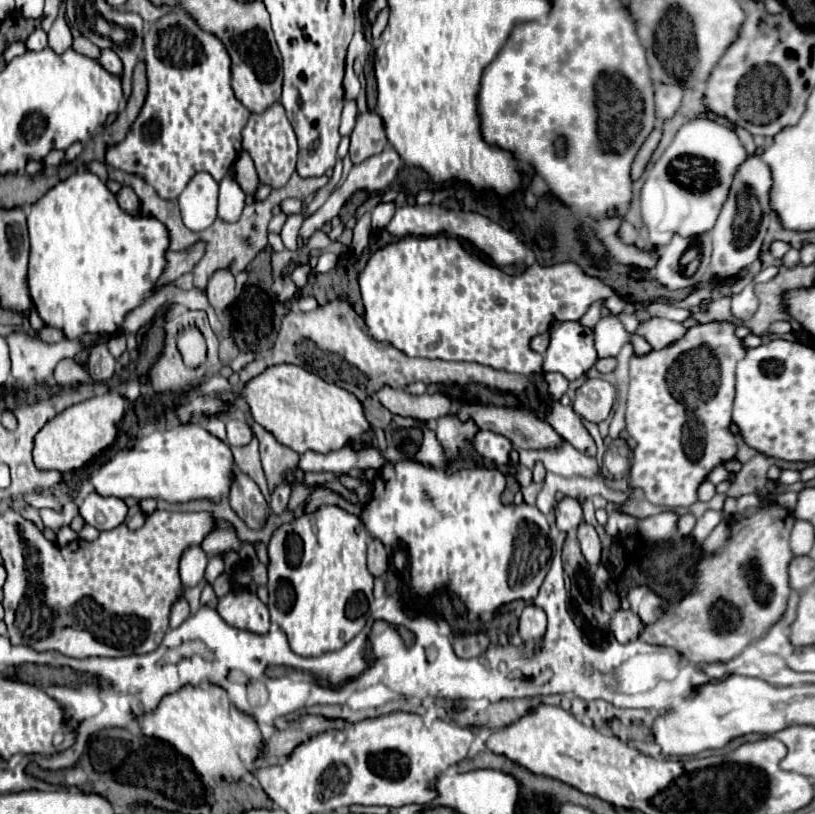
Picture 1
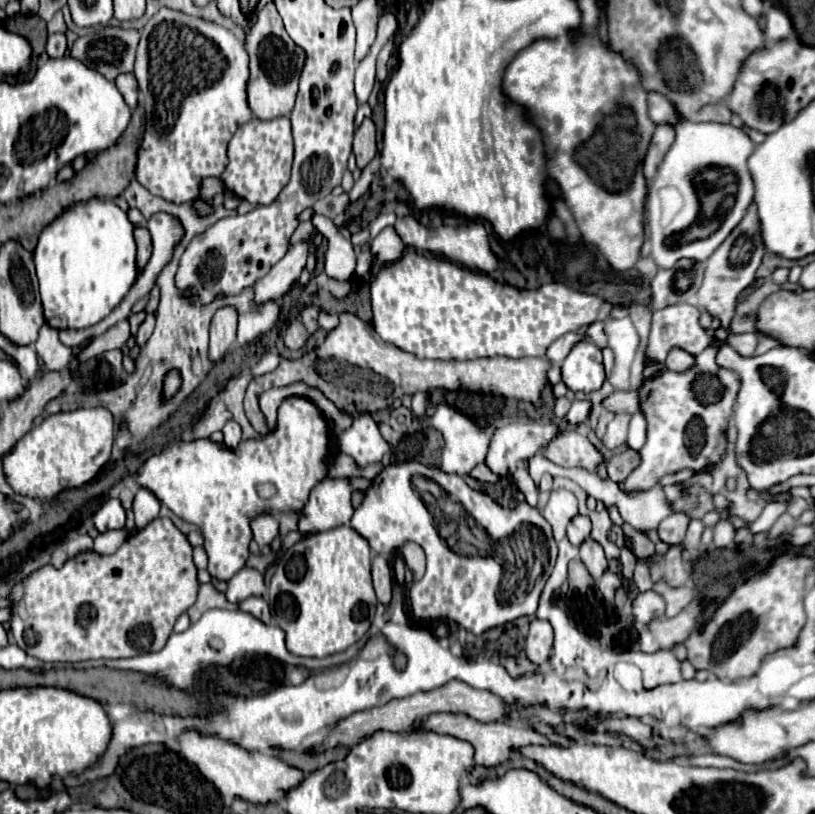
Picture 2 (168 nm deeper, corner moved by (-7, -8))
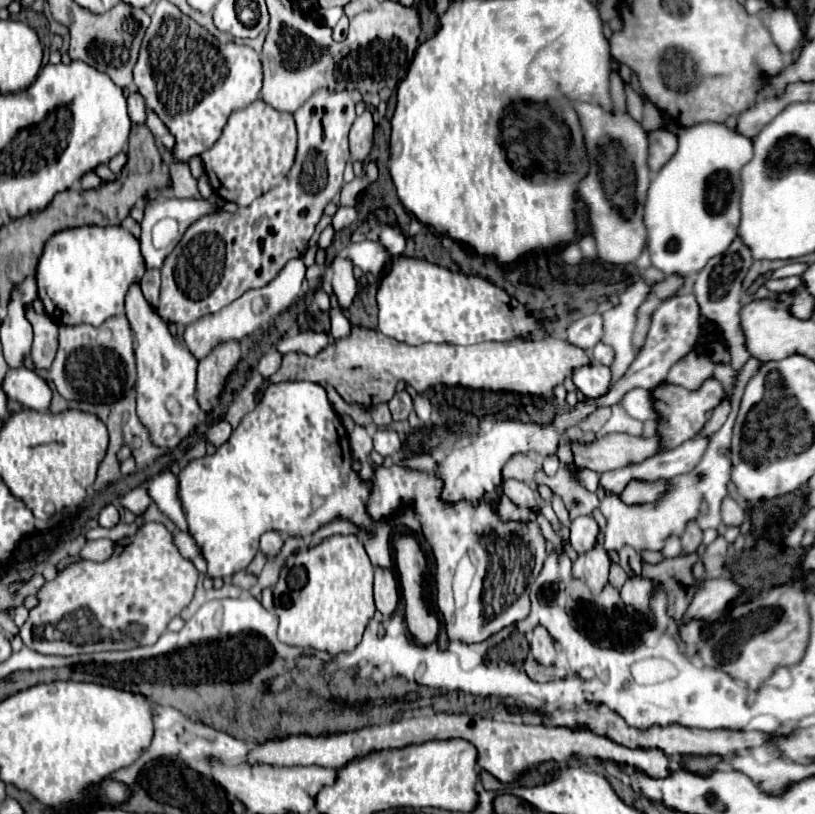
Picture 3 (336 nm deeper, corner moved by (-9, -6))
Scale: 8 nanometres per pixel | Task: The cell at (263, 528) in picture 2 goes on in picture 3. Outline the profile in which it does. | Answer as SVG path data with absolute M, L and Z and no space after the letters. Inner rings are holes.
M270 530L270 532L264 532L264 534L262 534L262 538L260 538L260 550L262 550L268 558L272 558L274 554L278 554L280 546L282 546L282 536L280 536L280 532Z

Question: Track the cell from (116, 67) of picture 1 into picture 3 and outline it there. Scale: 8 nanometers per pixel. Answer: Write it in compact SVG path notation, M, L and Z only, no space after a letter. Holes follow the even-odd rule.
M138 90L130 92L130 96L128 96L128 114L130 114L132 124L138 124L138 122L146 120L144 98L142 98L142 94L138 94Z

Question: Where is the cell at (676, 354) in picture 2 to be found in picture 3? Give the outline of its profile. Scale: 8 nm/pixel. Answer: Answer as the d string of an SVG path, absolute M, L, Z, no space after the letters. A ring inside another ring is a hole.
M690 352L670 368L666 382L684 386L688 390L696 390L706 378L712 376L714 368L716 364L706 354Z

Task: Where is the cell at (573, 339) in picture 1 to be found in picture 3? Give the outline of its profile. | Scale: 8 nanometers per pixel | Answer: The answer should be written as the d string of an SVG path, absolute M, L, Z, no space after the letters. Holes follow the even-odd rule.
M586 364L580 366L572 372L572 380L576 388L586 396L586 398L600 398L608 392L610 386L610 368L602 364Z

